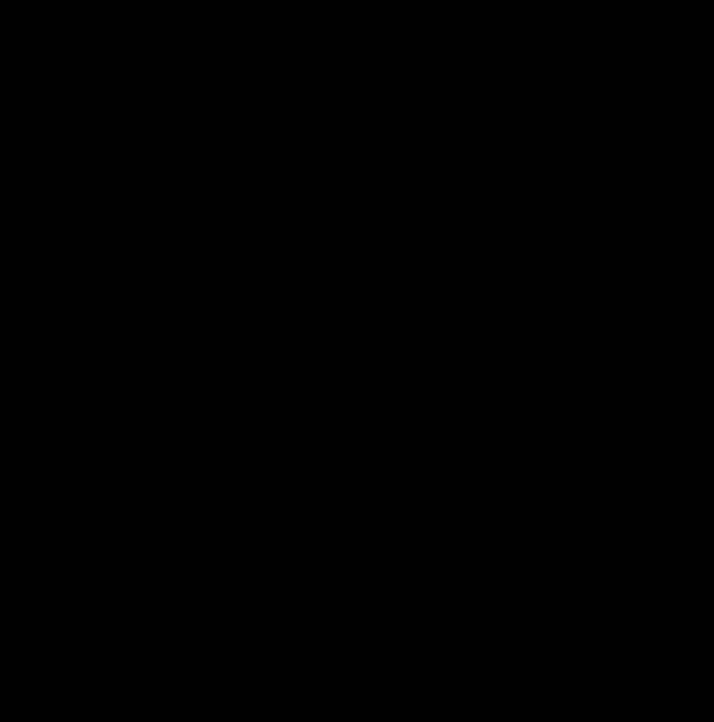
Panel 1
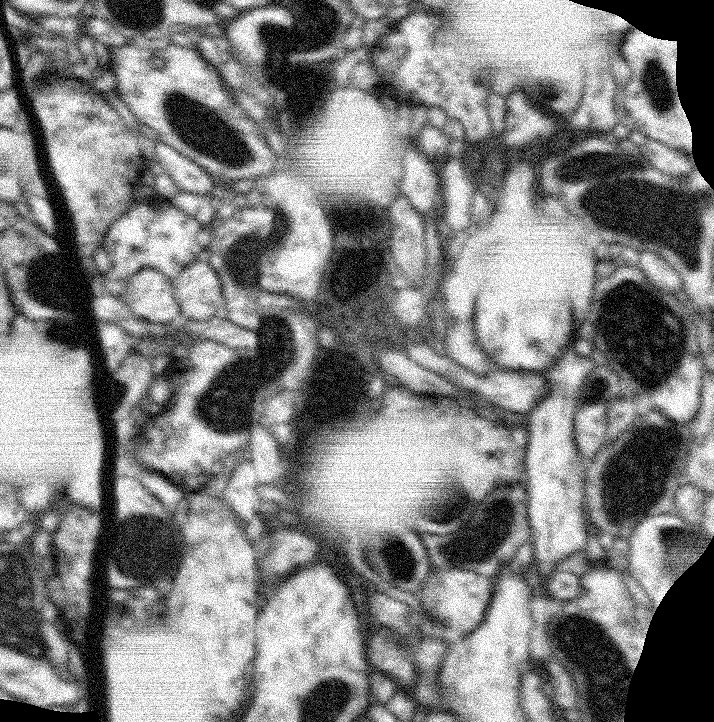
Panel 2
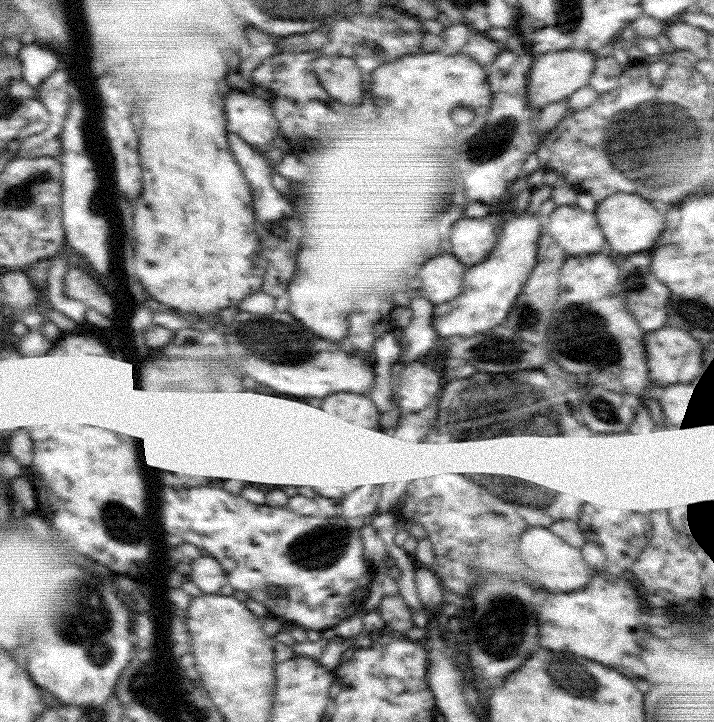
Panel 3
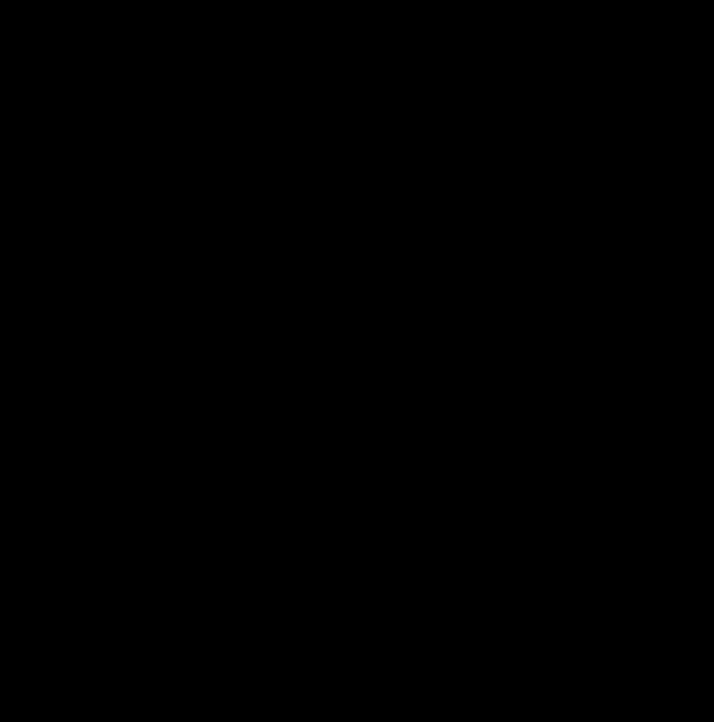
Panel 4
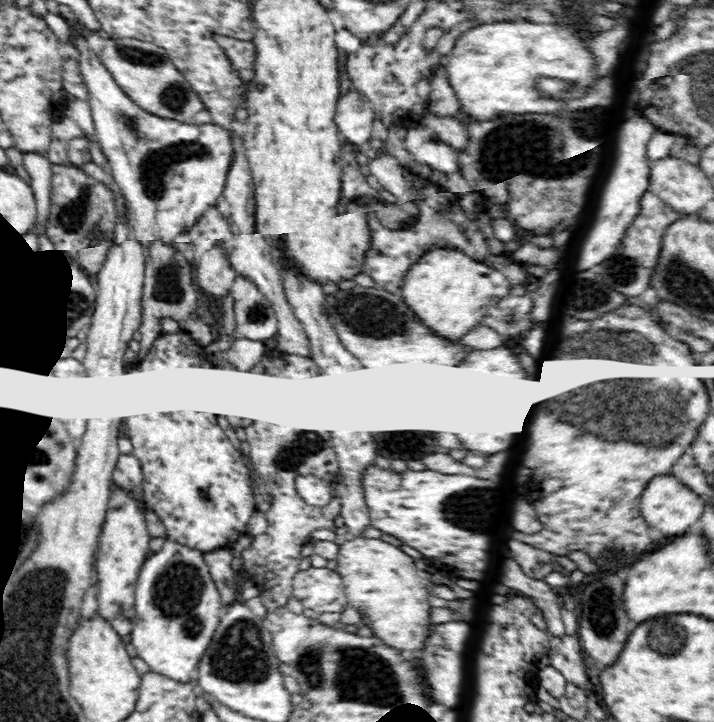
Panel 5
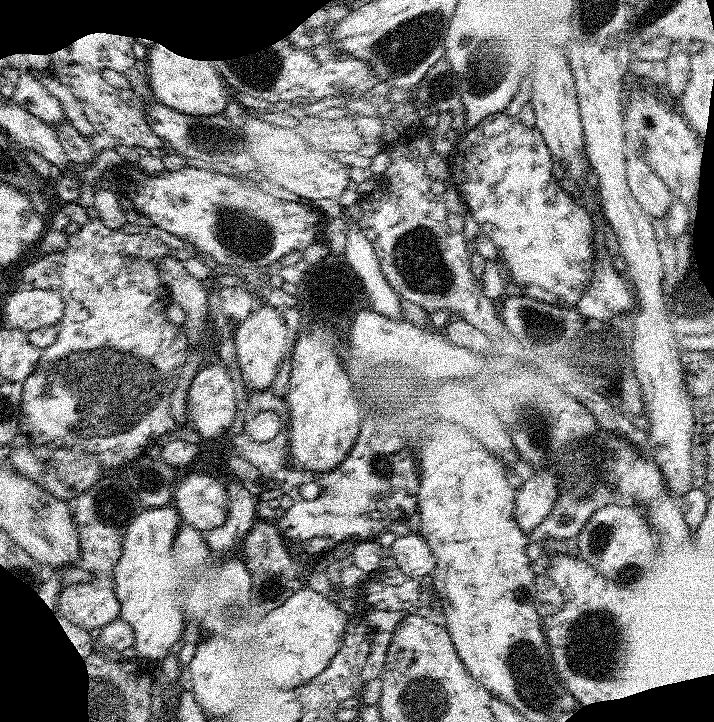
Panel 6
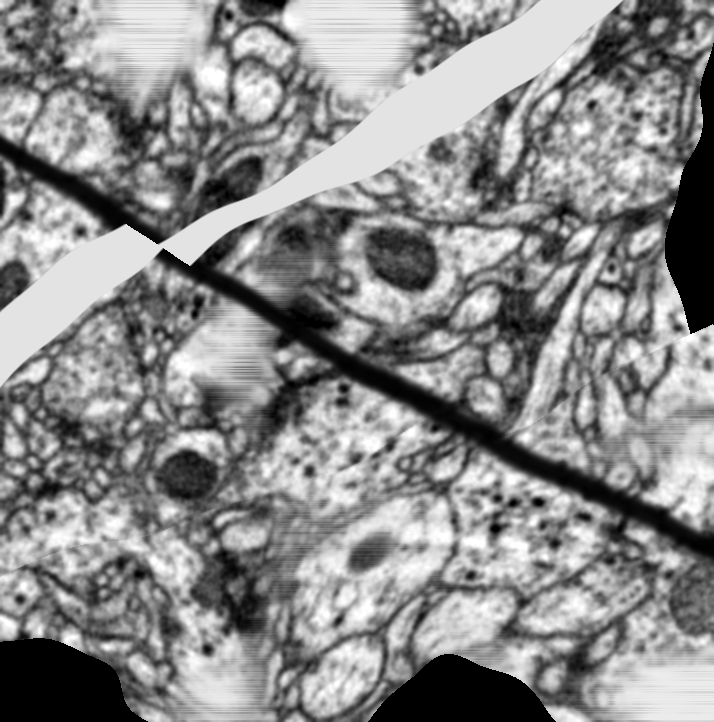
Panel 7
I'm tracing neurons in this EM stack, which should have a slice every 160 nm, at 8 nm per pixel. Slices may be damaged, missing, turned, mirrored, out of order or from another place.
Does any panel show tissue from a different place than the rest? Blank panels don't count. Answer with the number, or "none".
7

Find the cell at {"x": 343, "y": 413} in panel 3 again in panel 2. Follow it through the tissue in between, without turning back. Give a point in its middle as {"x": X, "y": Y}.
{"x": 196, "y": 287}

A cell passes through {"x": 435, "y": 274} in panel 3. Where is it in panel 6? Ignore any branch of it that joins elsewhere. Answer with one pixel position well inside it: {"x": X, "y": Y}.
{"x": 201, "y": 500}

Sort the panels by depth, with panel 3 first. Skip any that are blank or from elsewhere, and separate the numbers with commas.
3, 5, 6, 2

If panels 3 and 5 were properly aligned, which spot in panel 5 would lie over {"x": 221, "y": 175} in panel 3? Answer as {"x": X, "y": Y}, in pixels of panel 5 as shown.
{"x": 320, "y": 159}

